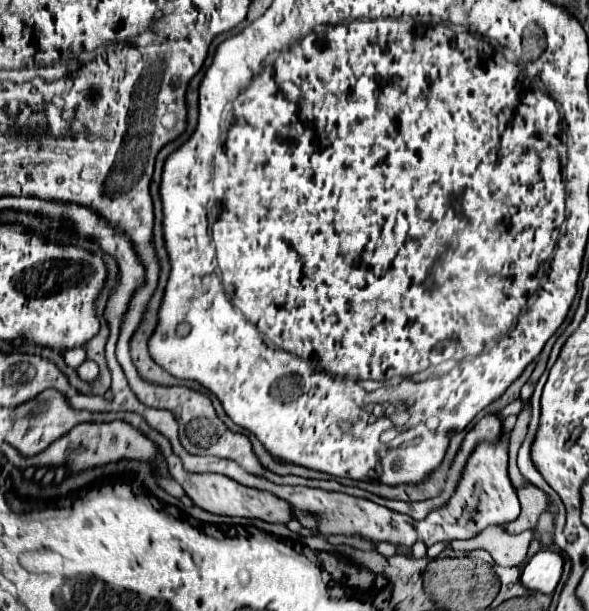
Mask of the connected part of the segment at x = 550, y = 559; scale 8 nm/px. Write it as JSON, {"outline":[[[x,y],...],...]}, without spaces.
{"outline":[[[551,548],[539,550],[531,560],[521,568],[521,584],[529,590],[553,592],[563,572],[563,558]]]}

